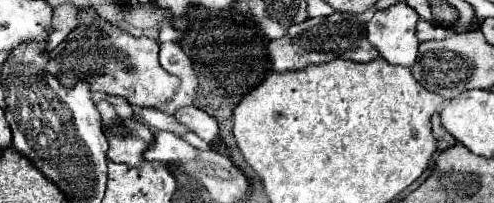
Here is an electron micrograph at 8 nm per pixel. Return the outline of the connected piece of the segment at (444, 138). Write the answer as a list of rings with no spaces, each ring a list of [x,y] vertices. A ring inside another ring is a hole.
[[[433,115],[431,117],[431,129],[433,129],[433,137],[437,139],[437,153],[445,151],[449,145],[455,145],[457,141],[443,129],[441,121],[439,121],[439,115]]]

